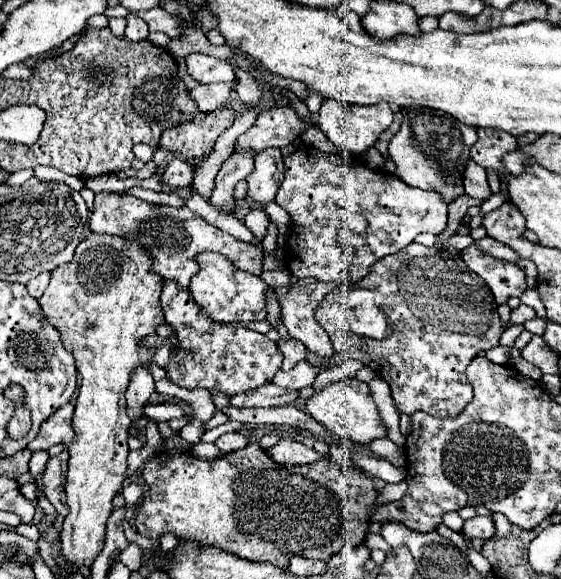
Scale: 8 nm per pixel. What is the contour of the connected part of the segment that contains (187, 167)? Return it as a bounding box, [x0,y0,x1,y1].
[163,158,197,186]

